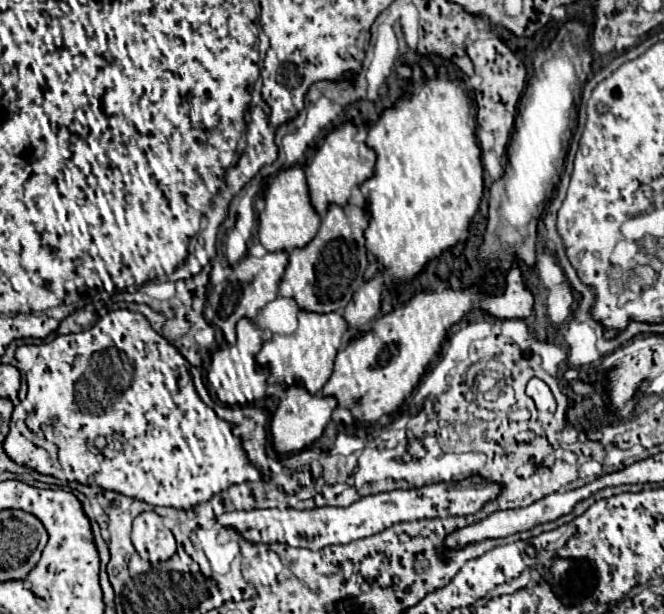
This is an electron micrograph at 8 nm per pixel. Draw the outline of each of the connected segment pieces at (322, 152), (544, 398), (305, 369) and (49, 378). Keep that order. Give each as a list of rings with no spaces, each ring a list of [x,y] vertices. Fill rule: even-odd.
[[[345,122],[341,126],[335,126],[323,140],[323,144],[319,146],[319,150],[315,152],[313,160],[309,162],[305,174],[307,174],[307,184],[309,184],[309,194],[311,194],[311,202],[317,210],[317,214],[323,214],[325,212],[325,202],[345,202],[345,198],[351,196],[351,188],[359,186],[361,182],[365,182],[365,178],[371,178],[373,174],[373,168],[375,168],[375,152],[365,144],[365,142],[357,142],[355,136],[357,136],[359,128],[351,122]]]
[[[533,378],[529,384],[527,384],[527,392],[529,396],[533,398],[537,410],[547,410],[547,412],[555,412],[555,400],[553,400],[553,394],[549,390],[549,386],[545,382],[541,382],[539,378]]]
[[[299,310],[297,330],[287,336],[273,334],[273,338],[263,344],[261,352],[255,358],[261,366],[269,366],[269,384],[281,382],[287,388],[293,382],[301,382],[301,386],[305,386],[309,392],[321,392],[323,384],[329,380],[329,374],[333,372],[333,360],[347,330],[349,326],[345,318],[337,312],[317,314],[309,310]]]
[[[113,310],[79,334],[59,334],[53,342],[41,346],[19,346],[15,358],[19,370],[25,372],[29,392],[25,402],[19,404],[11,416],[3,450],[21,466],[29,466],[39,474],[49,474],[59,480],[113,490],[151,506],[171,506],[177,510],[203,504],[233,484],[265,480],[265,476],[248,462],[239,436],[231,432],[233,424],[221,420],[195,392],[187,360],[181,352],[167,338],[159,336],[139,312]],[[99,434],[107,438],[107,448],[103,452],[93,448],[93,440]],[[35,438],[55,444],[57,460],[51,460],[47,450],[33,442]]]

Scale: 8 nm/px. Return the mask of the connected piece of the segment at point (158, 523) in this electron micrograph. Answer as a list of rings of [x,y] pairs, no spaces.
[[[155,512],[139,514],[133,520],[131,540],[139,556],[147,558],[149,562],[167,560],[177,552],[177,544],[171,530],[163,526],[161,516],[157,516]]]

